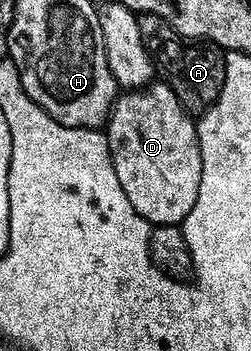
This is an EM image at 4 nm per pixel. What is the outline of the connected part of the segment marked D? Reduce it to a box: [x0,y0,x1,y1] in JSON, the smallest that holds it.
[106,82,202,225]

